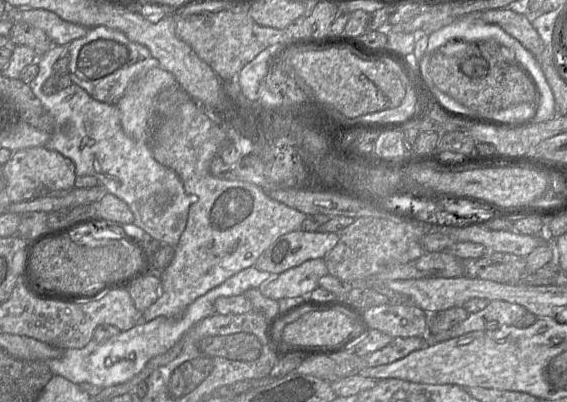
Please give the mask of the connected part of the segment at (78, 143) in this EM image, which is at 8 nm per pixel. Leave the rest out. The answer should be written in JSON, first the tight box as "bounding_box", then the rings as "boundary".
{"bounding_box":[29,43,193,248],"boundary":[[[69,43],[53,45],[43,56],[38,56],[36,63],[39,72],[36,78],[29,83],[33,93],[54,119],[51,138],[45,147],[71,159],[75,164],[76,176],[96,177],[106,187],[108,193],[117,196],[129,206],[135,219],[133,224],[162,244],[168,244],[175,248],[186,228],[189,208],[193,203],[193,197],[185,192],[182,181],[176,172],[163,166],[154,158],[148,143],[135,141],[125,134],[121,126],[120,111],[115,104],[94,99],[83,88],[74,83],[56,94],[44,94],[44,83],[51,76],[56,61],[60,57],[68,55],[69,46]]]}

